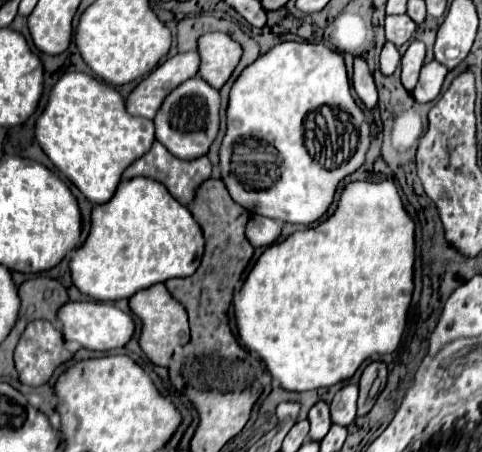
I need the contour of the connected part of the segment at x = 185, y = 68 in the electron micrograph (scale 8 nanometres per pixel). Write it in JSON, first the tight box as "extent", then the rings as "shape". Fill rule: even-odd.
{"extent":[125,51,199,119],"shape":[[[195,51],[177,53],[153,69],[125,99],[125,107],[131,115],[153,119],[165,95],[175,89],[175,85],[197,75],[199,55]]]}

